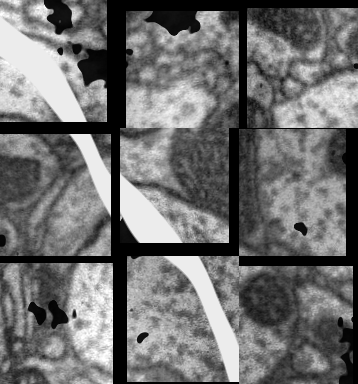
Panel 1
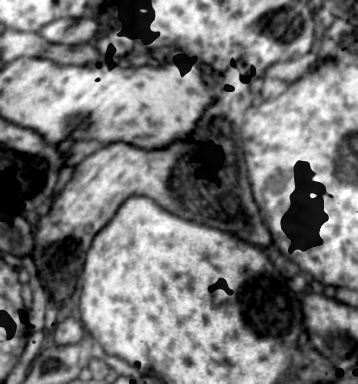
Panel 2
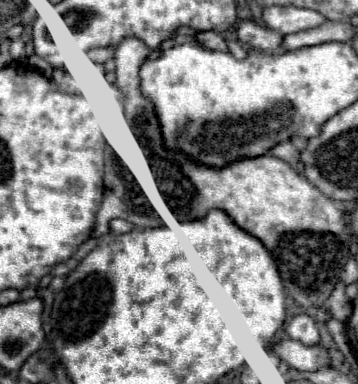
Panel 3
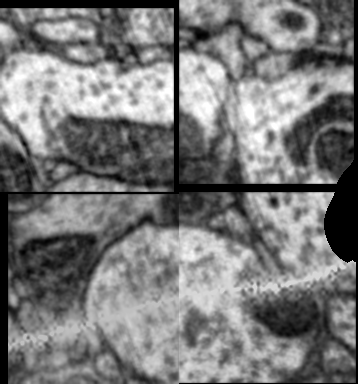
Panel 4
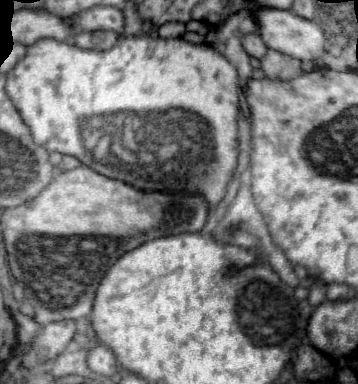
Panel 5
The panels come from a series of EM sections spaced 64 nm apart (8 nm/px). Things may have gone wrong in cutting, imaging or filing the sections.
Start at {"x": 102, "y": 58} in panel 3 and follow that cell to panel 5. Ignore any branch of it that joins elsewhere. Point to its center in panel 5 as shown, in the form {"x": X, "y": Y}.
{"x": 255, "y": 45}

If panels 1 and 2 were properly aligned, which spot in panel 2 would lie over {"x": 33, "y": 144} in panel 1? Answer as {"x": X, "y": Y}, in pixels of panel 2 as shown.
{"x": 44, "y": 141}

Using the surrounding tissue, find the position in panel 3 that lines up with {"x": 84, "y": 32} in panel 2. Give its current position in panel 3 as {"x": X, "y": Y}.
{"x": 284, "y": 23}

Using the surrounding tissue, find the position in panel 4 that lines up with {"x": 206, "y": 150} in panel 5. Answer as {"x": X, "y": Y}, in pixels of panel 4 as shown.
{"x": 203, "y": 151}

